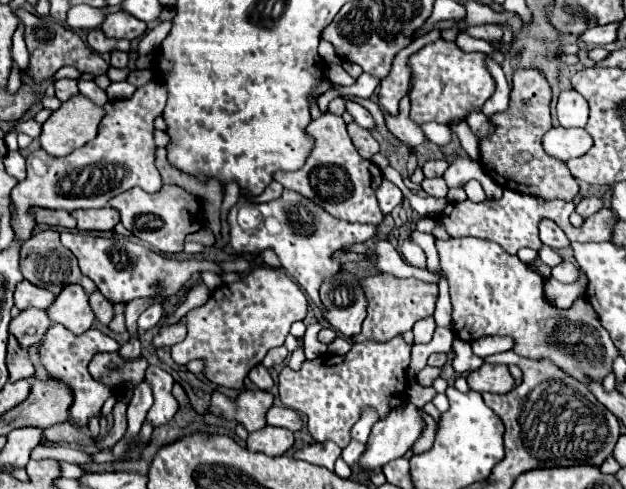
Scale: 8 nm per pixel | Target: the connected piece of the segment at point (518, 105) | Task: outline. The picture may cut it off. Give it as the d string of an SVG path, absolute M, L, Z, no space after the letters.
M515 70L509 110L505 114L491 116L491 120L497 124L497 130L479 146L481 164L483 170L503 188L543 196L547 200L575 200L579 194L579 184L571 176L567 164L545 154L541 146L543 134L551 128L549 104L551 88L543 74L535 70Z

